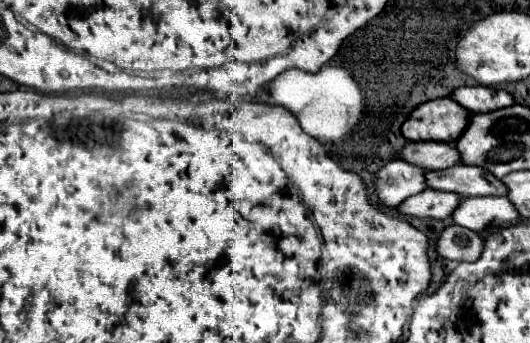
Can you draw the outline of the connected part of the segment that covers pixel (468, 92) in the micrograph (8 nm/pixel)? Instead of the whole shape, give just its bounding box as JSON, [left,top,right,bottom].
[450,86,514,112]

